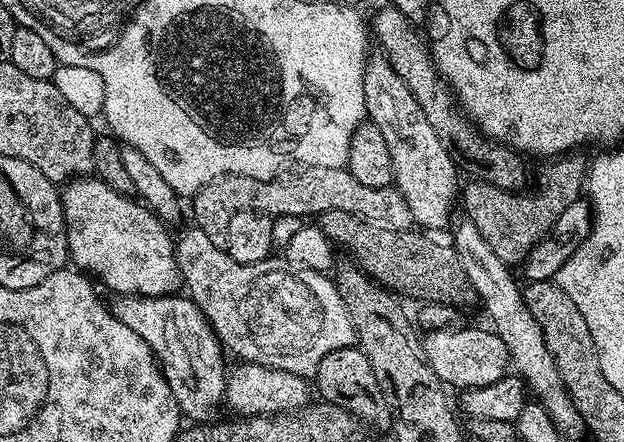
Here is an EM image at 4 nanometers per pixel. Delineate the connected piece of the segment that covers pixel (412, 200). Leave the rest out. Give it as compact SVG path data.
M384 54L370 55L363 70L363 102L366 117L382 131L391 155L393 186L399 190L411 211L413 224L420 229L436 232L450 225L449 216L459 196L459 169L448 154L439 136L427 122L422 106L415 102L415 94L399 78L395 66Z

